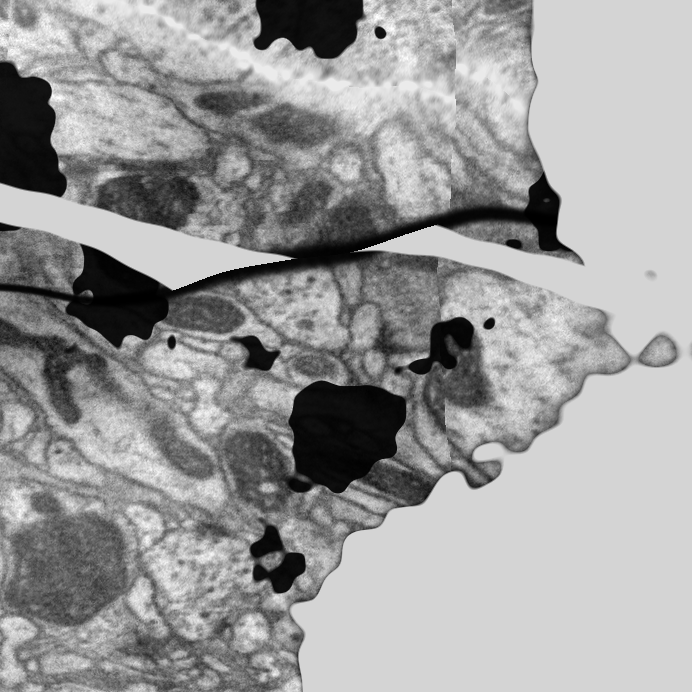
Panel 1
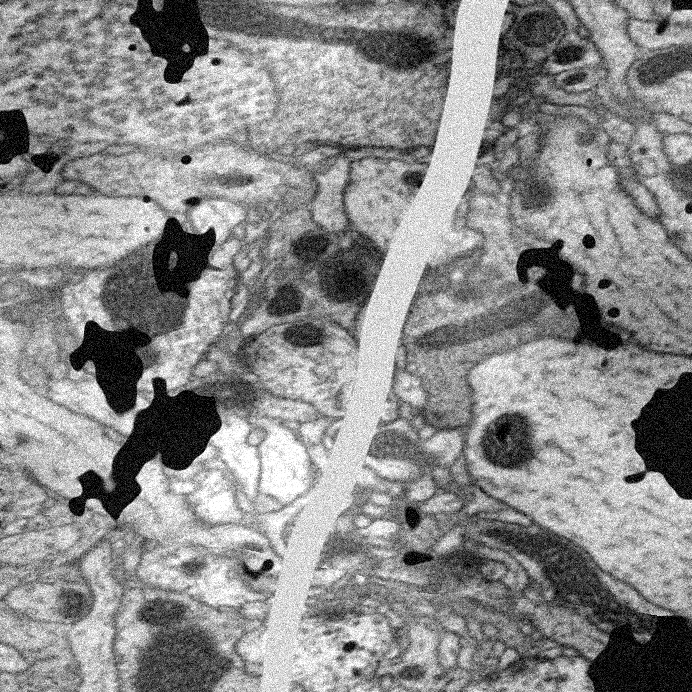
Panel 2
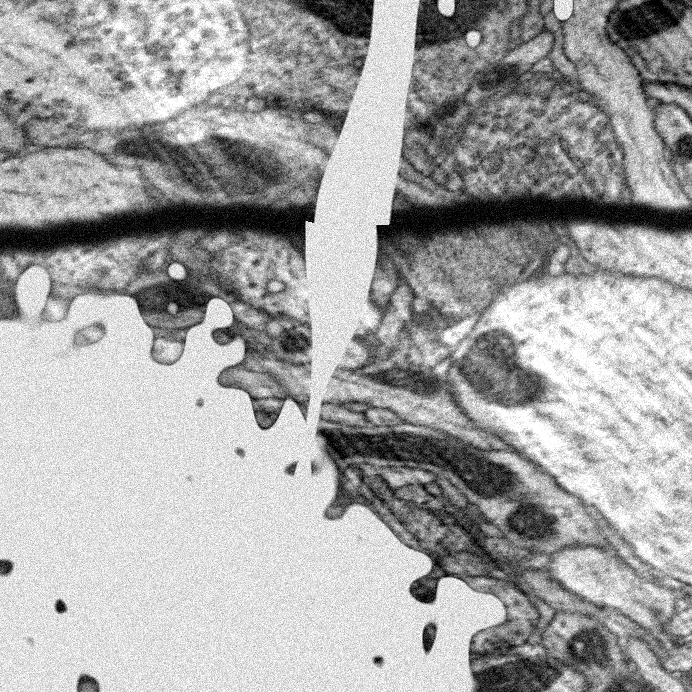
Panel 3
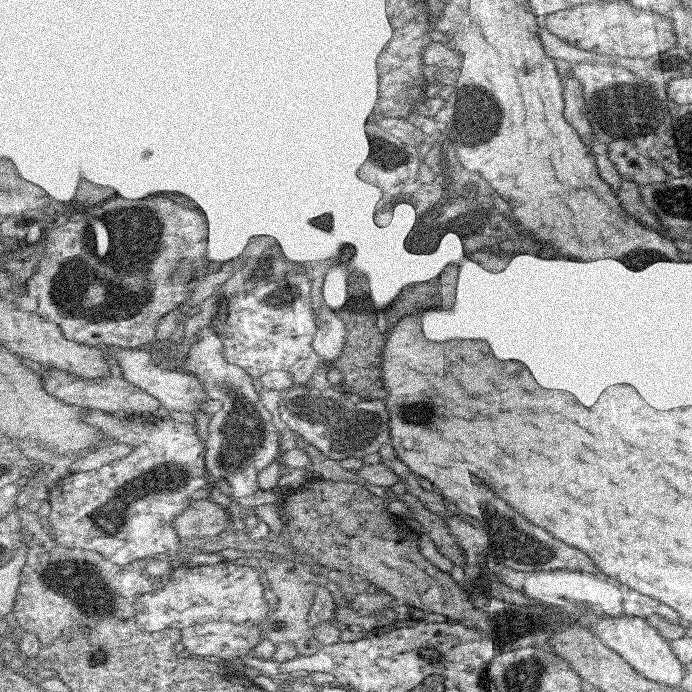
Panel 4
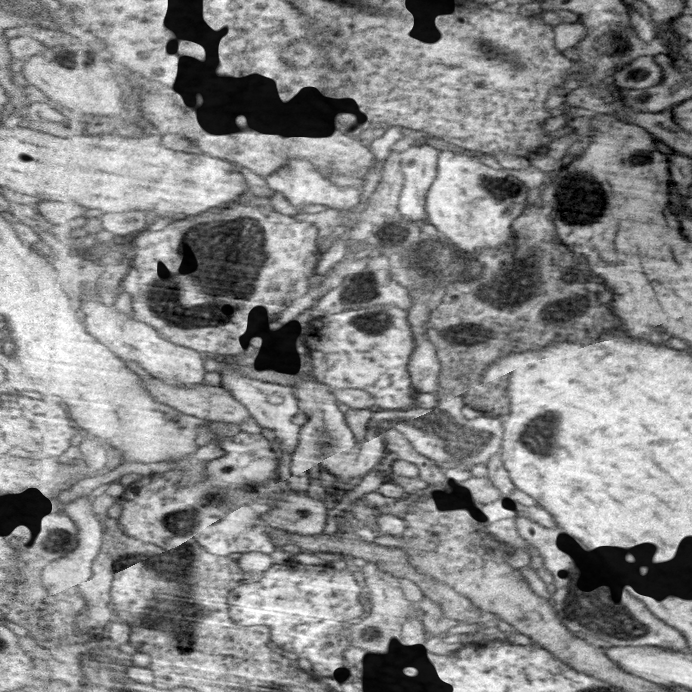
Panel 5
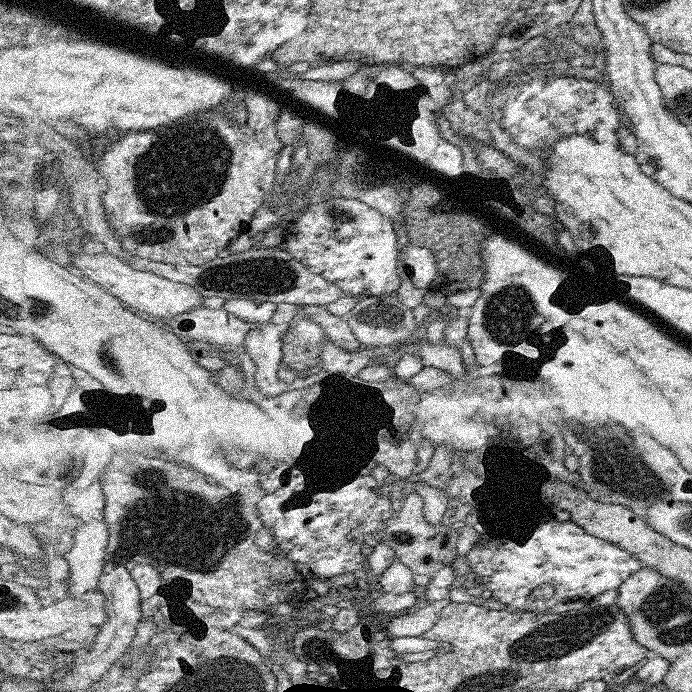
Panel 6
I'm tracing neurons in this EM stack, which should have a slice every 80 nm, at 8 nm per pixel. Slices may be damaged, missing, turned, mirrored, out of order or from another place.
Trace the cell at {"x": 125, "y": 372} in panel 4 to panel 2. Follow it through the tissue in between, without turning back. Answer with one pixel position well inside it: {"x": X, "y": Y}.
{"x": 230, "y": 434}

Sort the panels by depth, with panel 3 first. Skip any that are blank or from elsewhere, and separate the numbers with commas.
3, 1, 6, 2, 5, 4

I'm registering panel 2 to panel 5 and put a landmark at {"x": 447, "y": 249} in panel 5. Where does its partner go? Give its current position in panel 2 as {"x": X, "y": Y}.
{"x": 371, "y": 248}

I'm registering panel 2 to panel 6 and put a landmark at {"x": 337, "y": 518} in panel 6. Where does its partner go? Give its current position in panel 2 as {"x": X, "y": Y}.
{"x": 349, "y": 657}

